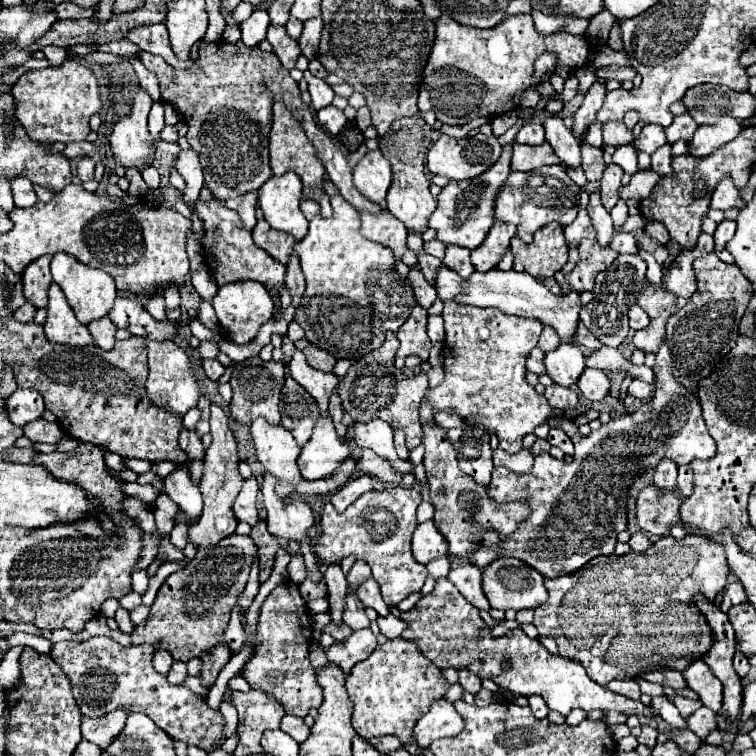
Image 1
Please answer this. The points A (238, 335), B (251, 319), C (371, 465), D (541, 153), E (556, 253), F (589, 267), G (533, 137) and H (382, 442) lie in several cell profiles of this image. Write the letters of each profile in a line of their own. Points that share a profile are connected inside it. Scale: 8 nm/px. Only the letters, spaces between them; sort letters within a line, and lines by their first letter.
A B
C
D
E
F
G
H

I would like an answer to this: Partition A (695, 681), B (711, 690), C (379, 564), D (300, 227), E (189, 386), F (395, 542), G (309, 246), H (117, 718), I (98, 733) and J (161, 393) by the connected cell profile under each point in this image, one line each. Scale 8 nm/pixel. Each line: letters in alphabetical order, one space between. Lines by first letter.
A B
C F
D
E J
G
H I

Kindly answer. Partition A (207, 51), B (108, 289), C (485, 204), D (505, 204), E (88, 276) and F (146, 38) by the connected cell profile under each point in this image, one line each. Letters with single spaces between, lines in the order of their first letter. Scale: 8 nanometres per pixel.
A
B E
C
D
F

